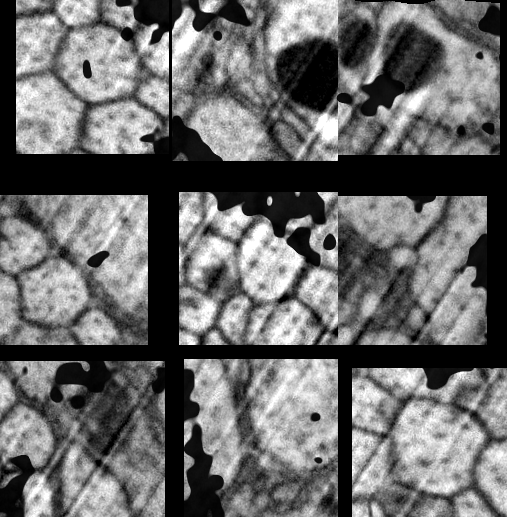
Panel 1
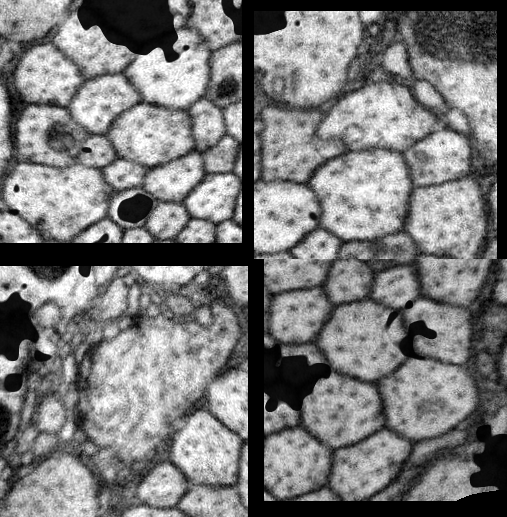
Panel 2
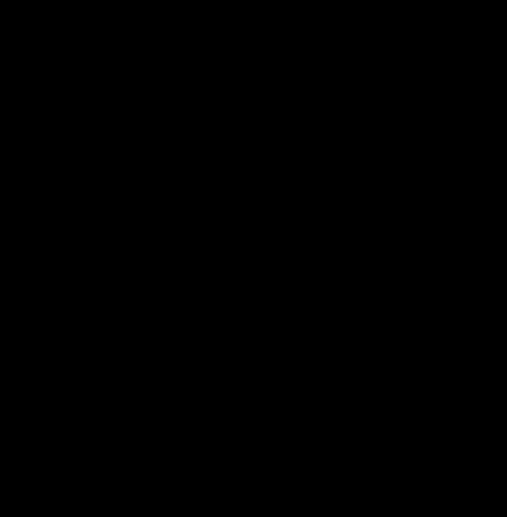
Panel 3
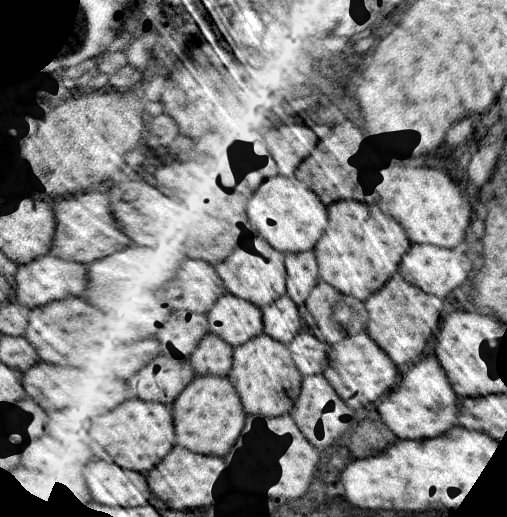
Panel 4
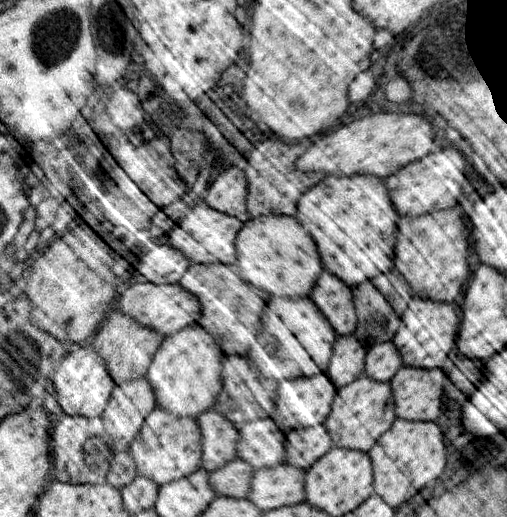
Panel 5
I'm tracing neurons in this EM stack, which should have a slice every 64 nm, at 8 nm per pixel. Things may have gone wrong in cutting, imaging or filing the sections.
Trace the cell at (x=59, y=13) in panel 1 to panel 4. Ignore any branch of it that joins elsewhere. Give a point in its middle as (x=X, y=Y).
(x=309, y=356)

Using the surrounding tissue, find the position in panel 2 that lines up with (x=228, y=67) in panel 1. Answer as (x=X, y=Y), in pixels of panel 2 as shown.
(x=56, y=427)

